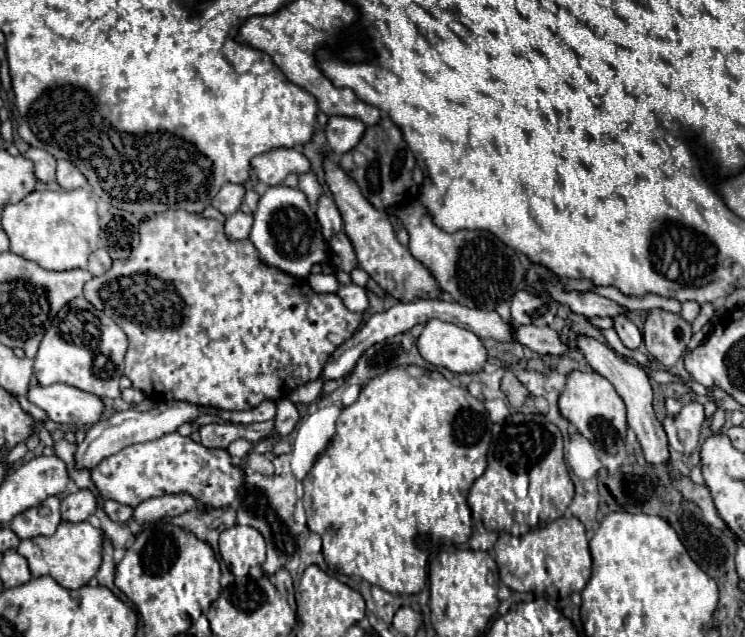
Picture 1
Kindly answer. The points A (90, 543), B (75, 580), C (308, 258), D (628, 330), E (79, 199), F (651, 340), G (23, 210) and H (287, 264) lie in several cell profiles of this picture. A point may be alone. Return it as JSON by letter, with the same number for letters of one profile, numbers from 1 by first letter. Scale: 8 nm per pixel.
{"A":1,"B":1,"C":2,"D":3,"E":4,"F":5,"G":4,"H":2}

